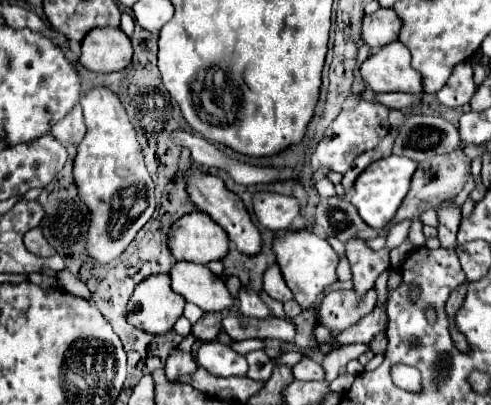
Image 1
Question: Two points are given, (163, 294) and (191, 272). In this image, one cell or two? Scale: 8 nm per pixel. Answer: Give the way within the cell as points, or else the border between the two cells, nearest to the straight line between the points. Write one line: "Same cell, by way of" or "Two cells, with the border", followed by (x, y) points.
Two cells, with the border (169, 274), (172, 279), (173, 291), (175, 291), (175, 293), (179, 293), (179, 295), (182, 295), (186, 299), (186, 302)

